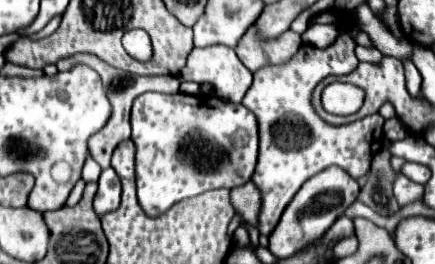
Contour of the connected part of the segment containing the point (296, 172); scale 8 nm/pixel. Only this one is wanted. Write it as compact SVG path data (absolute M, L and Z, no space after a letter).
M340 33L326 49L302 45L282 67L264 67L264 71L254 73L254 83L246 91L242 105L248 107L260 123L260 155L252 181L262 191L260 233L266 237L276 229L282 211L310 177L330 165L338 165L358 179L368 173L374 153L382 147L384 119L378 113L336 127L322 121L310 103L312 89L326 75L346 75L358 67L354 47L354 39L348 33Z

